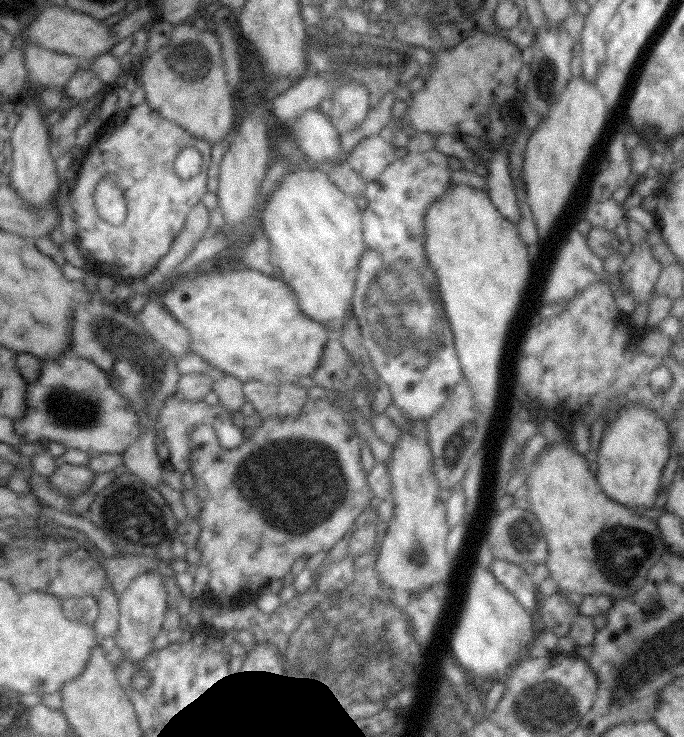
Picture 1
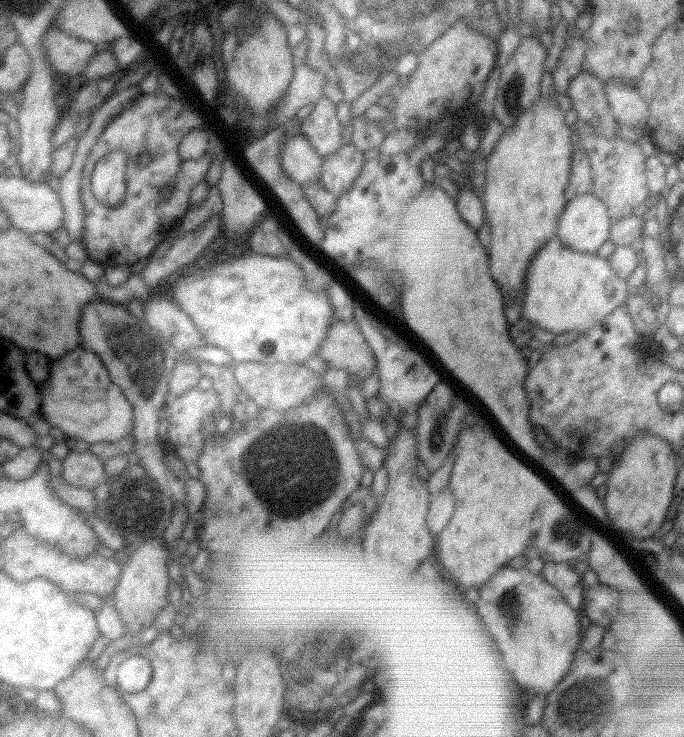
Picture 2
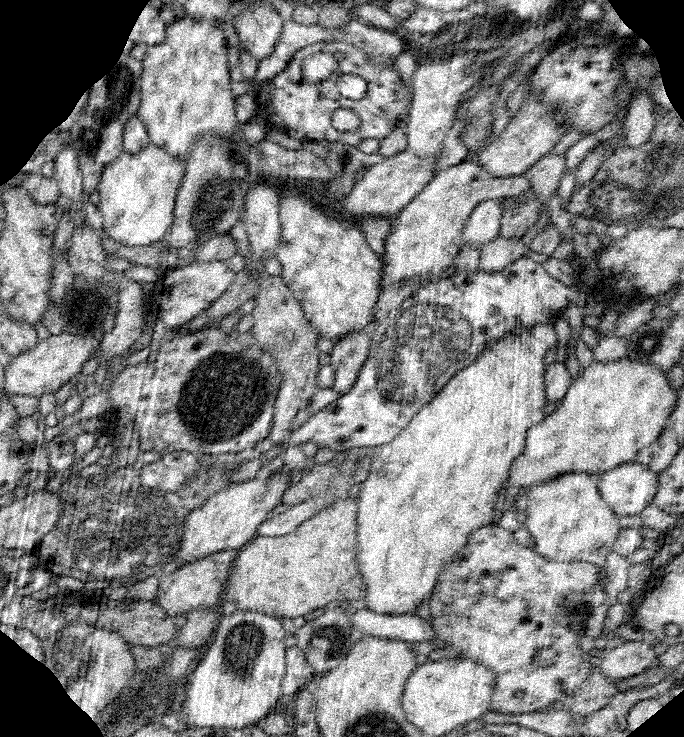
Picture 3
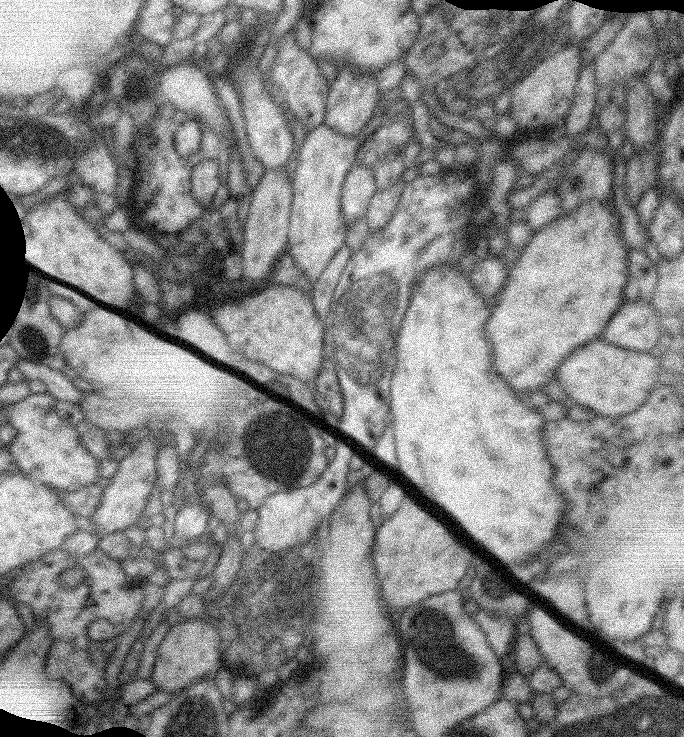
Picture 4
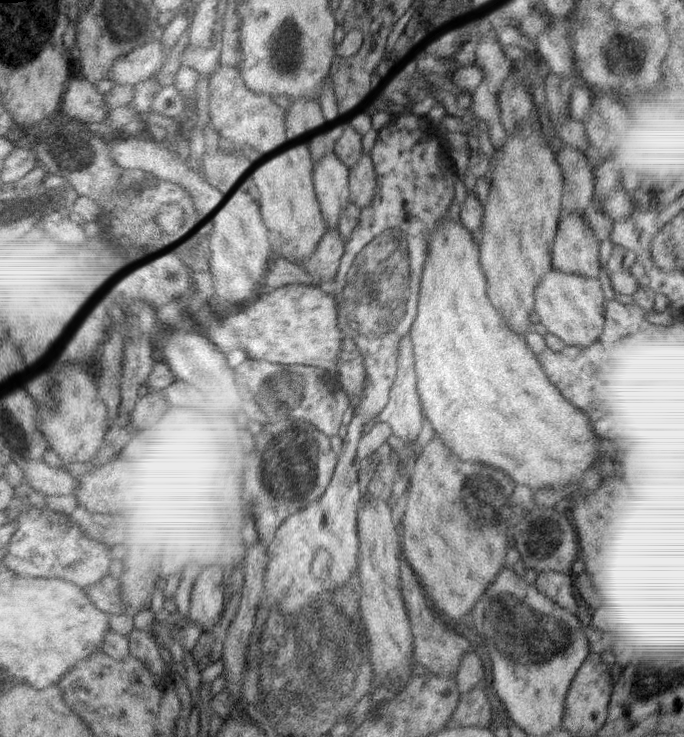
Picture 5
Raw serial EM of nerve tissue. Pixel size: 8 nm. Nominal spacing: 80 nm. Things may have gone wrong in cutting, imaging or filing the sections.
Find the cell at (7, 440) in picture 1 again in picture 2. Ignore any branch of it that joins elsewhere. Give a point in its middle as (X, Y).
(6, 427)

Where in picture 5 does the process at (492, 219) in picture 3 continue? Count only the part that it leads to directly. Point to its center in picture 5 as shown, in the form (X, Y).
(331, 179)

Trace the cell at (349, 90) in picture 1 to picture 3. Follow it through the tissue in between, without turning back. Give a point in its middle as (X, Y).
(517, 220)

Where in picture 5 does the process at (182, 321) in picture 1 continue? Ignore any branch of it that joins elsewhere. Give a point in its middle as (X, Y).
(293, 326)

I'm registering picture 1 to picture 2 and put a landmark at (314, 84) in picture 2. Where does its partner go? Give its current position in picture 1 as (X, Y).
(338, 76)

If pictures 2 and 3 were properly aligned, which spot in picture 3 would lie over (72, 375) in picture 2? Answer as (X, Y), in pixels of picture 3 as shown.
(152, 162)

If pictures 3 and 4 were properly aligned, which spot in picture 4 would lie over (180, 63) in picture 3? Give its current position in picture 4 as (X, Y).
(45, 239)

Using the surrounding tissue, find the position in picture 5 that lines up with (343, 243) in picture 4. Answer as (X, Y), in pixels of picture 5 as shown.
(333, 223)

